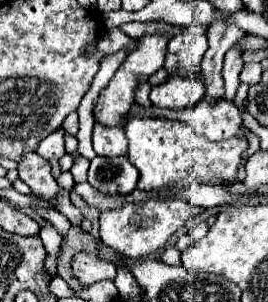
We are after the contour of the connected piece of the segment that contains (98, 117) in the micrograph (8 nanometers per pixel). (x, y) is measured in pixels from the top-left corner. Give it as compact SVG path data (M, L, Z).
M145 35L139 39L141 45L131 51L127 55L127 59L121 63L119 71L115 73L115 77L111 79L109 87L101 93L99 101L95 103L95 109L93 109L93 115L95 115L95 121L99 123L105 123L109 127L115 127L115 125L121 125L121 117L131 109L133 101L135 101L135 87L145 81L151 73L155 73L157 69L163 67L163 59L165 59L165 53L167 53L167 43L169 43L169 37L165 35Z

